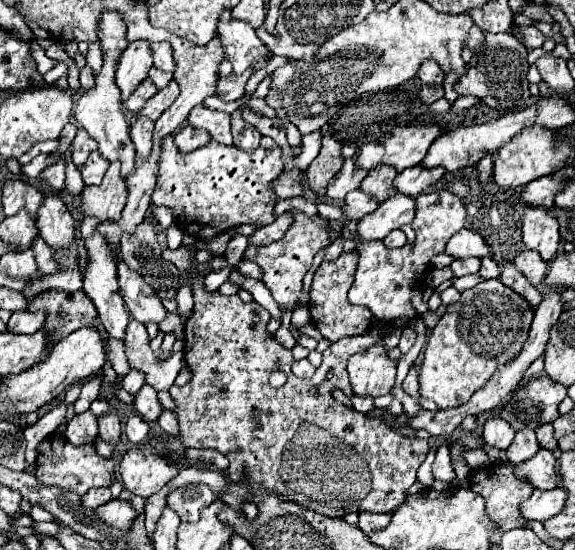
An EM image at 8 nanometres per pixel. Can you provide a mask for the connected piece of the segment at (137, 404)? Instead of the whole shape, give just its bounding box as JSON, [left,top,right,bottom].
[133,384,163,422]

